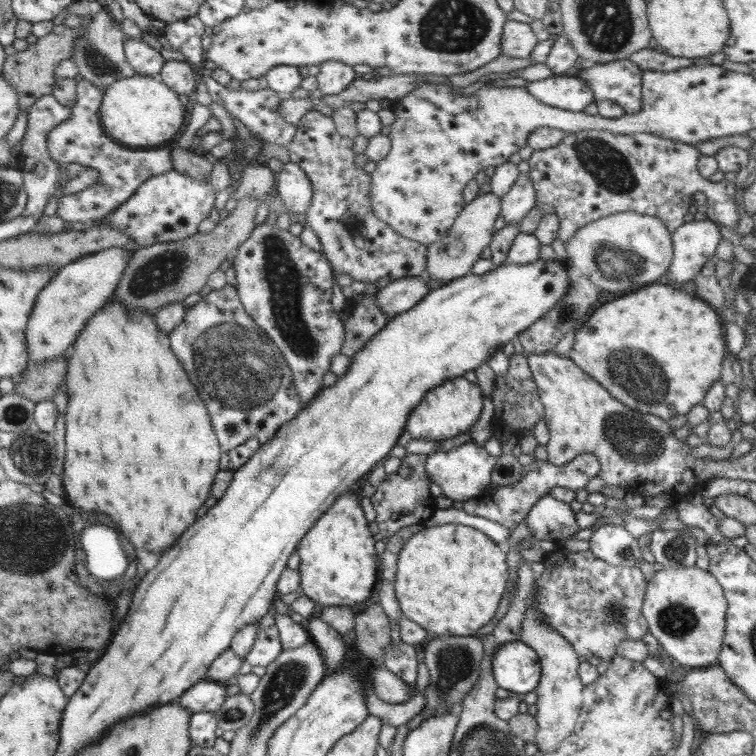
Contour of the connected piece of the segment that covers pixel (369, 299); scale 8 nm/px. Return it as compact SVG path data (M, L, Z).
M375 294L367 295L361 301L358 305L354 304L354 308L350 304L346 311L346 336L341 352L349 357L362 350L371 337L388 322L385 315L375 306Z

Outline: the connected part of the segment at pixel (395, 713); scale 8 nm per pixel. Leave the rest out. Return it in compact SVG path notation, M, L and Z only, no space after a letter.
M366 684L364 695L366 695L366 709L370 711L370 715L377 716L384 725L396 729L409 724L416 714L424 710L426 703L423 692L419 690L406 702L394 704L378 698L369 684Z

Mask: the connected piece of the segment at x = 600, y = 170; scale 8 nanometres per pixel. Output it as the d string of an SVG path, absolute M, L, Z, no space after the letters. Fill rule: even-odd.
M580 130L574 134L566 132L562 142L556 144L554 148L534 150L527 160L530 166L529 173L520 173L510 190L501 198L501 215L507 226L517 226L532 207L538 203L550 204L554 206L560 220L558 238L564 244L571 240L576 229L589 225L599 218L628 211L654 216L666 226L668 232L672 233L685 223L684 216L691 206L692 195L695 192L702 192L712 208L709 211L710 217L737 233L739 214L734 197L736 185L731 181L726 182L726 196L714 196L712 190L716 190L718 184L712 184L712 181L698 172L697 162L700 154L698 148L689 144L674 142L648 132L634 136L620 136L606 130Z

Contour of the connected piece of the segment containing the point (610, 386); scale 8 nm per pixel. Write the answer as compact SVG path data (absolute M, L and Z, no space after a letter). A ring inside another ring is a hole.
M657 283L600 306L575 335L568 358L582 372L628 408L665 421L676 414L686 415L693 406L702 403L710 386L720 379L727 352L724 324L708 304L698 297L692 298L677 286Z

